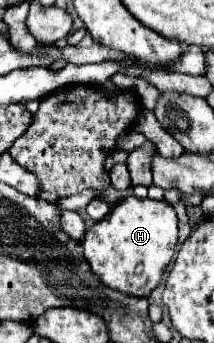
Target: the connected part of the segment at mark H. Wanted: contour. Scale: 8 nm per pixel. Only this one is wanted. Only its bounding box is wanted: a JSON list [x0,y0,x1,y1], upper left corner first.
[83,197,177,297]

